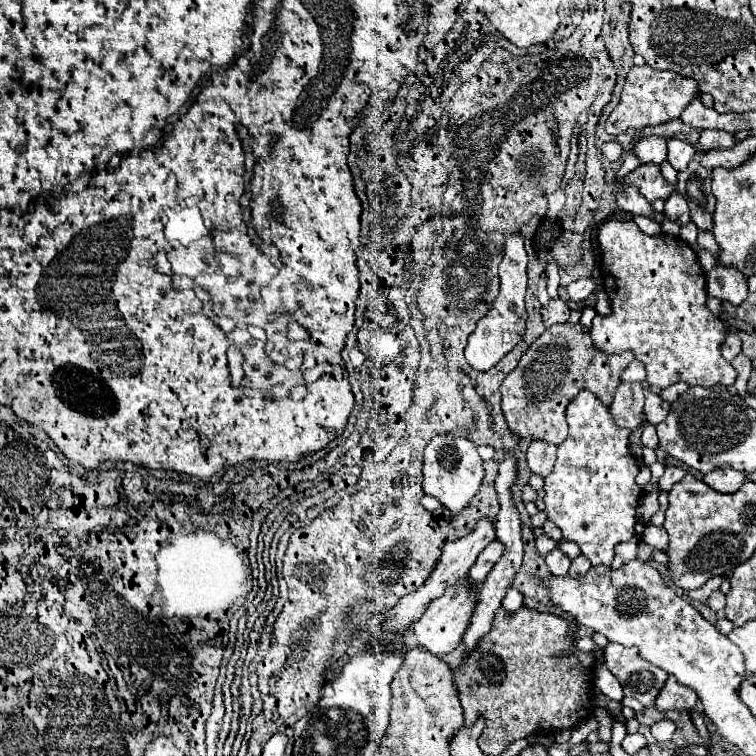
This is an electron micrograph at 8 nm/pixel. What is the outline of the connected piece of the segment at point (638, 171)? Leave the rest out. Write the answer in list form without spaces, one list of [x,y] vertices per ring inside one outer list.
[[[644,163],[640,167],[636,167],[634,171],[630,171],[626,177],[622,177],[624,185],[632,185],[638,187],[638,191],[648,199],[668,199],[672,193],[672,187],[664,181],[660,167],[654,163]]]

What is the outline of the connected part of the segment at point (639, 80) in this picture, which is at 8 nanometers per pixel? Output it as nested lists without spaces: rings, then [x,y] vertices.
[[[648,65],[632,67],[624,83],[620,103],[616,105],[616,109],[610,113],[606,121],[606,131],[616,137],[620,133],[626,133],[628,129],[642,129],[648,125],[660,125],[678,119],[696,93],[698,93],[696,83],[692,79],[680,77],[674,71],[658,71]]]

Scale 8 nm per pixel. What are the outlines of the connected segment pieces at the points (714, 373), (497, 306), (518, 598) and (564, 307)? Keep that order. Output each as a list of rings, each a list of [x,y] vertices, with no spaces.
[[[608,219],[600,225],[598,243],[602,249],[602,281],[612,303],[608,317],[596,315],[590,335],[594,345],[606,353],[634,351],[636,359],[646,365],[648,383],[666,389],[672,383],[684,381],[688,385],[714,387],[718,383],[732,385],[738,377],[734,367],[720,355],[720,345],[726,339],[722,321],[706,307],[706,277],[690,249],[680,237],[672,235],[646,235],[634,221]]]
[[[522,235],[508,237],[506,247],[504,247],[504,259],[500,263],[500,293],[498,293],[498,299],[494,301],[492,309],[478,321],[476,331],[468,337],[468,345],[464,349],[466,361],[476,371],[492,369],[524,337],[526,319],[528,319],[528,313],[526,313],[526,307],[524,307],[524,295],[526,295],[526,285],[528,285],[526,263],[528,263],[528,259],[526,259]]]
[[[510,587],[504,601],[502,601],[502,607],[506,611],[516,611],[522,607],[522,599],[524,599],[524,595],[520,591],[516,591],[516,587]]]
[[[550,299],[548,305],[544,305],[542,309],[542,319],[544,319],[544,325],[550,327],[554,323],[566,323],[568,317],[570,317],[570,307],[564,299]]]

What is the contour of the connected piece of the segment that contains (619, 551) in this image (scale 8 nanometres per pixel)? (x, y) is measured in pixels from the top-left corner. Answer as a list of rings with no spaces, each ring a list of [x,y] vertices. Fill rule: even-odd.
[[[634,537],[632,541],[618,543],[618,545],[616,545],[616,555],[614,555],[614,561],[612,561],[612,565],[614,565],[614,567],[626,565],[628,561],[636,559],[636,551],[638,551],[638,537]]]

